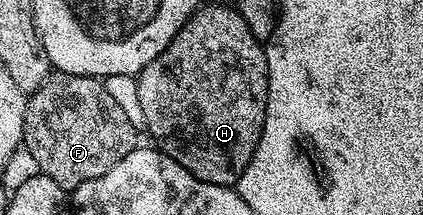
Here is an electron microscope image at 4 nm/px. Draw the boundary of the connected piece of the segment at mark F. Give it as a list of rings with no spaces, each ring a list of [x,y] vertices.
[[[51,72],[39,89],[29,94],[27,100],[26,117],[23,118],[23,148],[33,154],[41,174],[58,182],[66,193],[88,180],[100,177],[138,145],[138,128],[131,124],[126,113],[107,92],[104,83],[93,76]]]

